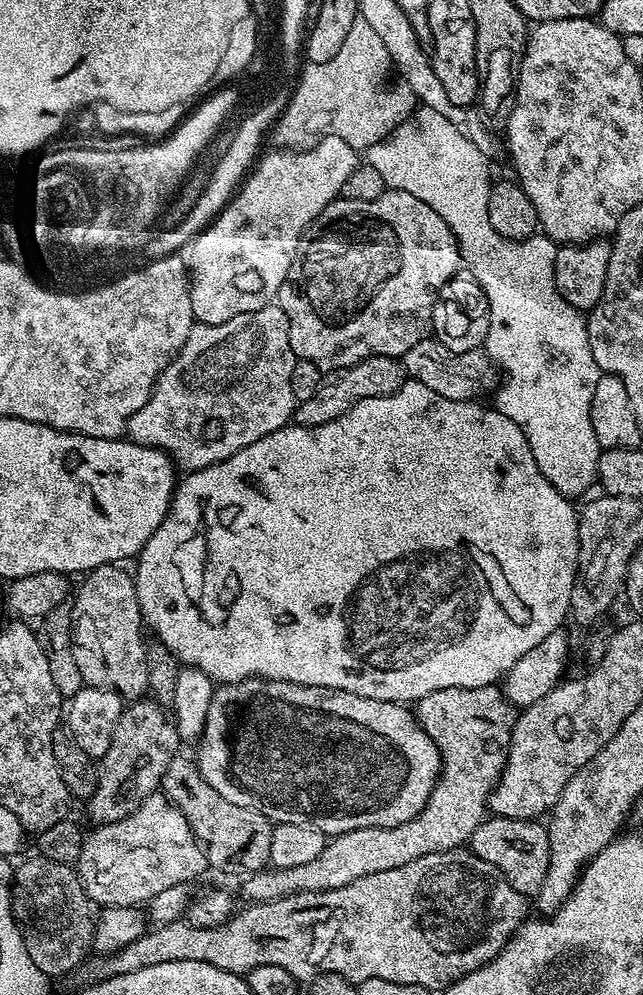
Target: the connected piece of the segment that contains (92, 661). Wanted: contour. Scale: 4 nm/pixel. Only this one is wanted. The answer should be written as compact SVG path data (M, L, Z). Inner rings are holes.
M103 564L92 569L83 577L80 589L75 589L74 600L71 605L72 621L72 649L74 662L78 662L78 670L82 670L85 685L90 688L105 688L116 692L125 701L131 702L141 699L148 692L148 667L146 666L146 650L148 644L144 640L146 625L144 616L138 606L136 581L131 571L123 572L123 567L115 564Z

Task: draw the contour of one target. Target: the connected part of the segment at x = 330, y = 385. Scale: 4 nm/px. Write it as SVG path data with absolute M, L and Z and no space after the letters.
M375 356L366 358L349 368L341 368L339 372L331 373L321 383L318 394L299 401L294 413L295 419L306 428L322 426L350 410L362 398L378 398L386 394L394 394L406 383L406 373L403 363L390 356Z

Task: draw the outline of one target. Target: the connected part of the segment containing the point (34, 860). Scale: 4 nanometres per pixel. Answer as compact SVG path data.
M32 854L29 860L23 860L19 861L20 865L15 865L12 877L12 912L16 916L16 923L20 925L20 933L24 935L26 950L30 958L34 958L34 966L38 966L38 970L50 978L64 976L67 972L75 973L89 959L94 948L98 919L94 905L88 899L80 875L73 865L54 862L39 854Z

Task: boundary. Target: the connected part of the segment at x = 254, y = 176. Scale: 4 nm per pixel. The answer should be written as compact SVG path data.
M325 138L320 143L313 144L311 148L303 150L275 151L265 151L257 159L236 195L221 208L219 216L192 240L190 245L190 251L192 251L192 264L190 260L190 302L192 303L192 315L199 323L221 324L222 322L230 322L230 318L234 318L238 314L253 312L262 306L273 303L277 299L282 282L294 262L296 251L298 250L298 242L303 238L304 231L314 222L314 218L318 218L318 214L322 214L322 210L326 210L328 204L331 204L333 200L343 193L346 178L350 178L350 174L354 174L354 170L358 167L358 159L356 160L356 156L358 156L357 149L349 148L335 138Z

